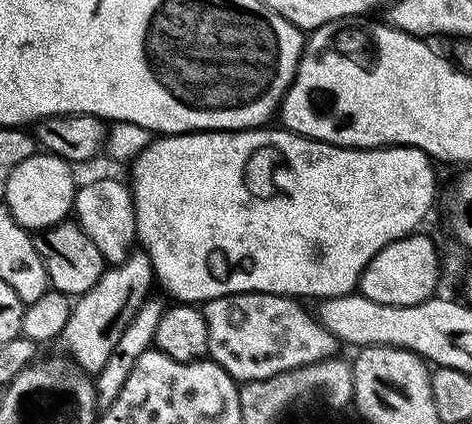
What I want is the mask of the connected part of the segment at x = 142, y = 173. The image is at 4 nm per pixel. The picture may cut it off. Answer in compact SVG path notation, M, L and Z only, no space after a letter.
M282 128L254 130L205 130L194 134L169 134L156 137L130 163L129 187L136 210L136 232L155 269L155 282L163 285L179 304L202 304L226 294L285 294L300 300L336 298L352 293L359 285L363 269L391 242L416 233L423 217L435 202L433 159L412 146L381 146L377 150L357 150L353 146L334 146L306 138Z

